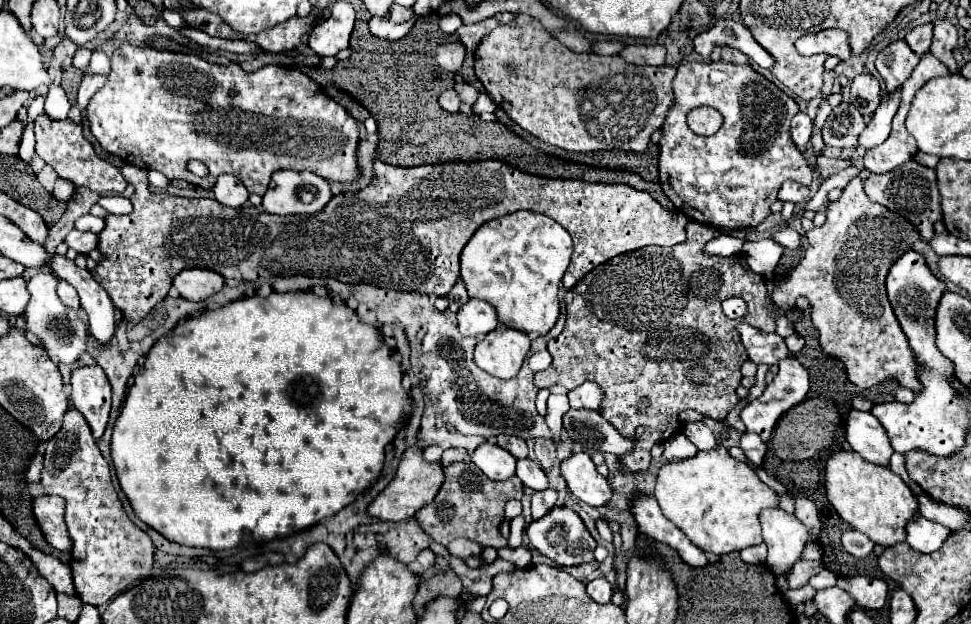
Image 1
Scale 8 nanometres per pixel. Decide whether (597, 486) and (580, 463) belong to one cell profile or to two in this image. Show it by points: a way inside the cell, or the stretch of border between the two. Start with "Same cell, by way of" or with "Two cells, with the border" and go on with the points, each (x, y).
Same cell, by way of (587, 475)

